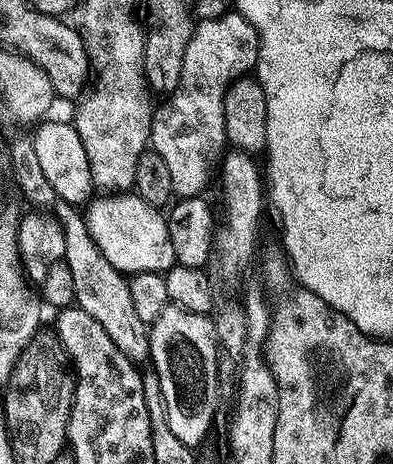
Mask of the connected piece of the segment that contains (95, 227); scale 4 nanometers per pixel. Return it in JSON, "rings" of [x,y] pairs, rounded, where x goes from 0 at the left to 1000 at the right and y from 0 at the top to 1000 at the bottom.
{"rings":[[[338,414],[249,425],[216,446],[214,468],[234,517],[244,517],[244,534],[254,534],[265,560],[275,560],[285,578],[338,595],[356,586],[420,591],[448,571],[422,461],[405,446],[377,440]]]}

